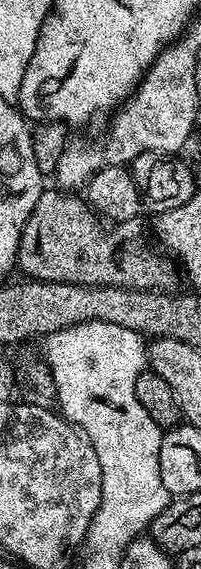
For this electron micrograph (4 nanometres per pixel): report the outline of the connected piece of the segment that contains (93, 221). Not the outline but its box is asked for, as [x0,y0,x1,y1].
[17,190,181,292]

